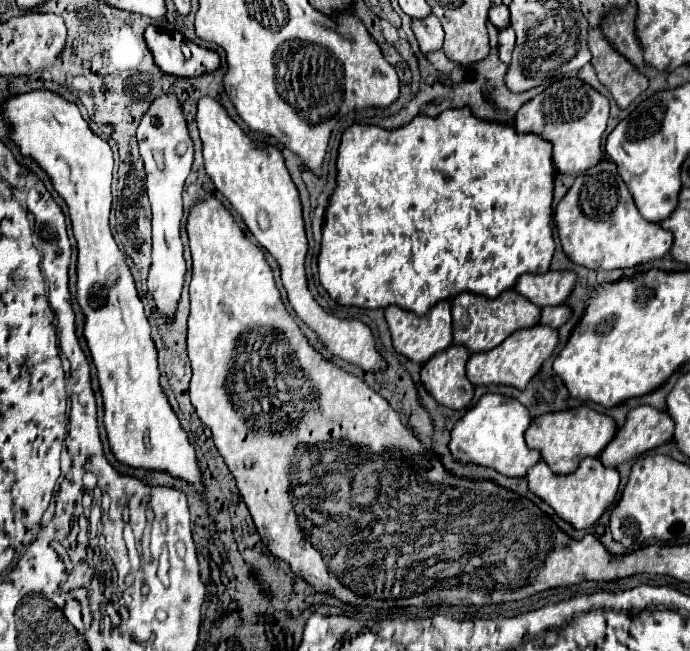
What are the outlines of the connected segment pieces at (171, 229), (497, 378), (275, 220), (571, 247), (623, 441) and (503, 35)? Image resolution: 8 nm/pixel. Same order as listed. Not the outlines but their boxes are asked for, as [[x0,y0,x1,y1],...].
[[137,94,193,324],[467,326,557,388],[197,96,385,372],[553,160,673,270],[599,406,673,468],[499,28,515,64]]

